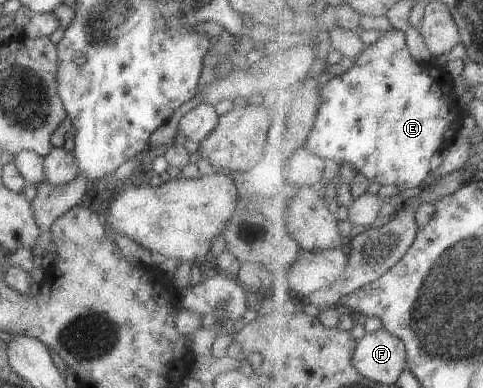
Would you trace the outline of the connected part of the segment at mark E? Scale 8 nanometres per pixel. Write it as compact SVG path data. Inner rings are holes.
M391 29L384 33L375 43L366 45L364 51L347 71L343 73L336 73L334 71L334 76L327 82L326 88L320 92L319 109L315 115L304 122L302 127L306 128L304 134L308 136L309 149L319 157L326 160L331 159L340 166L348 163L354 167L356 171L362 173L370 183L376 182L376 184L380 186L396 186L400 190L416 188L416 186L423 188L429 183L431 172L430 160L432 160L432 156L438 151L445 151L451 143L458 139L458 130L460 130L460 126L462 126L461 122L465 113L462 111L459 104L460 100L456 96L456 83L457 81L455 81L453 76L448 72L446 66L439 66L432 60L429 62L416 62L416 60L410 56L410 50L408 50L408 46L406 46L404 31Z

